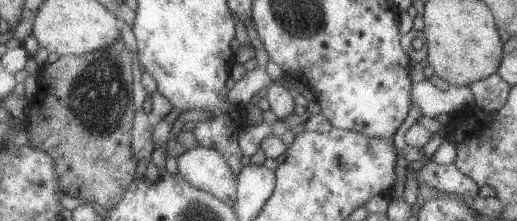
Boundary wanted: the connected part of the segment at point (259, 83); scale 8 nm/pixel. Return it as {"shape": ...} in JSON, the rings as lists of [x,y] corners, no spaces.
{"shape":[[[249,20],[245,22],[244,28],[250,42],[255,52],[255,60],[257,62],[256,67],[253,70],[247,71],[244,76],[237,82],[234,82],[233,87],[227,91],[226,98],[231,102],[231,104],[245,105],[250,97],[255,93],[265,88],[272,80],[269,79],[269,75],[265,71],[265,66],[267,66],[268,58],[265,48],[259,44],[259,38],[257,32],[252,22]]]}

